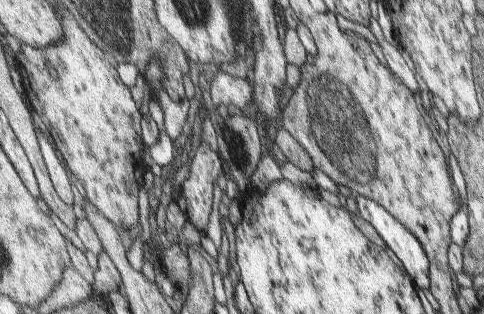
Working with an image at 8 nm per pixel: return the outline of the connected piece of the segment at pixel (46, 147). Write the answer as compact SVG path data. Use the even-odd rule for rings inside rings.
M35 128L41 154L43 155L49 176L58 192L59 198L66 204L74 204L74 194L72 194L72 184L77 184L68 172L64 162L57 156L57 151L52 148L52 144L48 142L48 138L42 134L40 128Z

